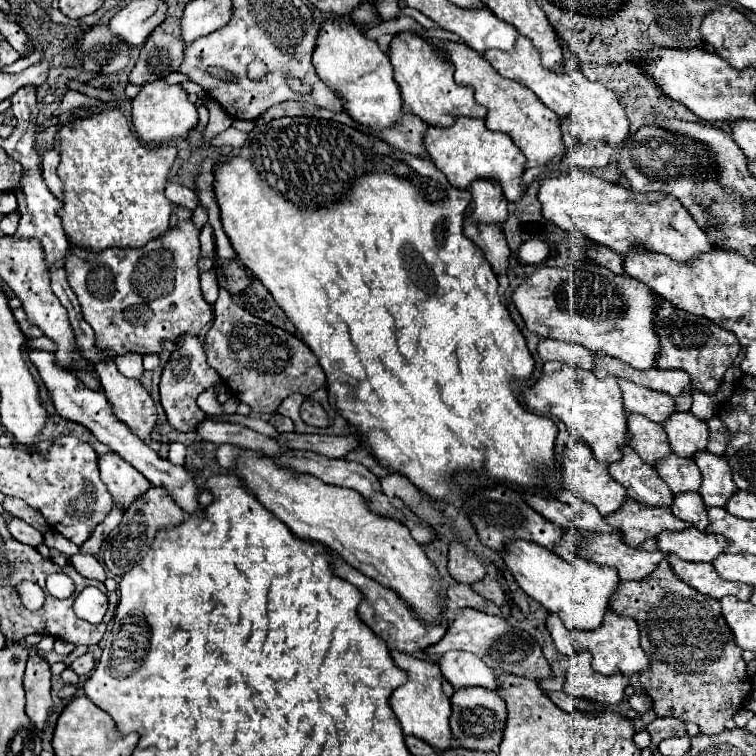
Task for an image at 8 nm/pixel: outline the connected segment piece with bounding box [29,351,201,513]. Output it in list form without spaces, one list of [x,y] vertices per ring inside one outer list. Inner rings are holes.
[[[29,351],[29,359],[35,363],[35,367],[39,369],[39,375],[43,379],[43,383],[47,385],[55,409],[61,417],[81,423],[85,425],[95,437],[97,441],[105,443],[107,447],[111,447],[111,451],[115,451],[117,455],[121,455],[125,461],[129,461],[137,471],[141,471],[145,475],[145,479],[151,485],[161,485],[167,487],[169,493],[173,495],[173,499],[177,503],[181,503],[181,509],[187,513],[201,513],[201,507],[197,503],[197,487],[193,483],[193,477],[189,475],[189,471],[183,465],[171,465],[167,459],[161,459],[153,449],[149,449],[123,421],[119,421],[111,409],[111,403],[107,401],[105,393],[97,393],[87,389],[81,381],[77,381],[77,377],[73,377],[73,373],[57,369],[55,361],[53,361],[53,353],[49,351]]]

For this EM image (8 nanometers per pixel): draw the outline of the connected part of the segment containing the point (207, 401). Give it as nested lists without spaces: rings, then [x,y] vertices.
[[[213,387],[207,389],[207,391],[203,391],[203,393],[197,397],[197,405],[199,405],[199,409],[205,411],[207,415],[223,415],[221,405],[219,405],[217,399],[215,399],[215,391],[213,391]]]

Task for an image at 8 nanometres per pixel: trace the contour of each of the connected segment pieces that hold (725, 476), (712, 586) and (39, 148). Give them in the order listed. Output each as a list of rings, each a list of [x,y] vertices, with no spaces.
[[[709,451],[697,453],[693,459],[703,473],[703,483],[699,489],[703,503],[707,507],[723,507],[739,491],[733,481],[731,467],[723,457],[717,457]]]
[[[669,555],[669,563],[675,575],[685,581],[689,587],[697,589],[699,593],[711,595],[715,599],[723,599],[727,595],[735,595],[741,601],[749,601],[753,595],[753,587],[745,583],[729,583],[719,577],[711,563],[689,563],[681,561],[677,555]]]
[[[49,125],[49,127],[45,127],[43,131],[39,131],[37,135],[35,135],[35,151],[37,151],[37,155],[41,157],[43,155],[43,151],[47,149],[53,149],[53,143],[55,143],[55,137],[57,137],[57,131],[59,131],[59,125]]]

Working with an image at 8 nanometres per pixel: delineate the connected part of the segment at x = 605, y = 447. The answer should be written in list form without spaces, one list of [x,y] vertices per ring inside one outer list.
[[[551,361],[543,365],[541,379],[523,391],[527,407],[541,415],[555,415],[561,419],[571,433],[575,433],[581,441],[585,441],[595,459],[599,463],[615,463],[621,461],[621,449],[629,445],[629,429],[627,429],[627,415],[623,407],[621,389],[615,377],[597,379],[591,371],[583,371],[559,361]]]

